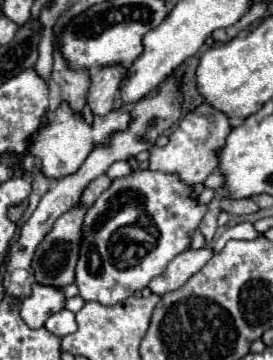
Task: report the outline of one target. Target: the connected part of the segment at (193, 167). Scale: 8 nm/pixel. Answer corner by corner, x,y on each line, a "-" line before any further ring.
202,103
200,107
196,107
192,113
188,113
180,121
180,125
168,135
168,143
164,147
154,145
150,149
148,169
176,175
182,183
186,183
188,187
194,187
194,185
202,183
216,169
218,151
224,145
230,131
232,131
232,127
228,123
228,117
220,111
216,111
214,107
210,107
208,103

